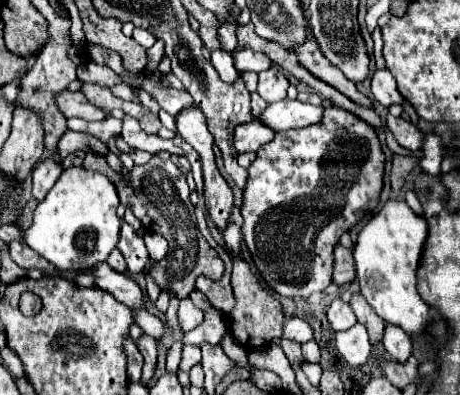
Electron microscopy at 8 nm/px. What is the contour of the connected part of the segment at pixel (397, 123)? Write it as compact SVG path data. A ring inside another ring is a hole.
M387 115L387 119L385 119L385 121L387 121L389 129L393 131L393 135L395 135L395 139L399 141L399 145L401 145L401 147L411 149L411 151L421 149L425 135L423 135L415 125L407 123L407 121L405 121L405 119L401 119L401 117L393 117L393 115Z

